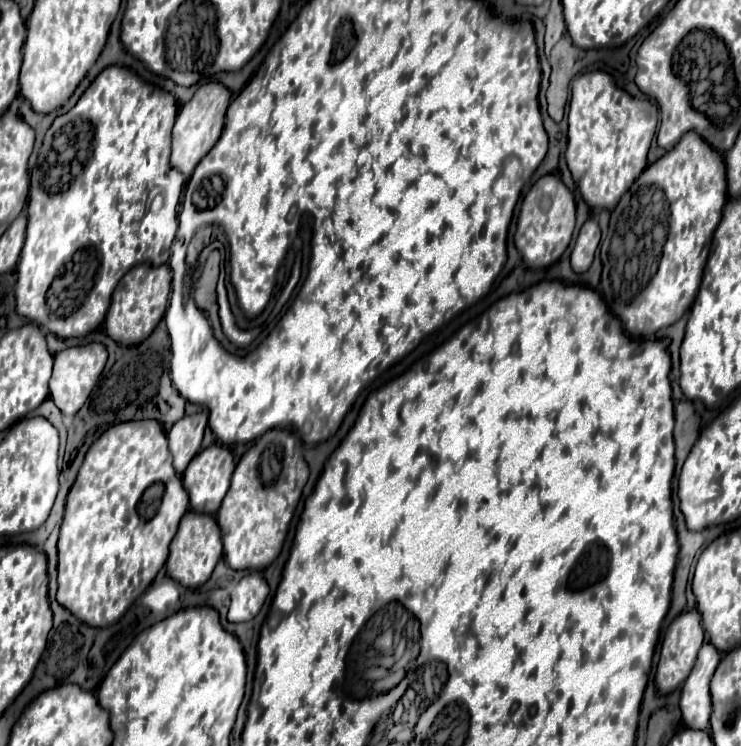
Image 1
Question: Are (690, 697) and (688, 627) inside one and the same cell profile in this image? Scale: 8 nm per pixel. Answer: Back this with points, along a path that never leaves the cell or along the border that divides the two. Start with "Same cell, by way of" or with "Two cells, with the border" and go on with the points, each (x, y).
Two cells, with the border (679, 689), (682, 688), (683, 683), (691, 674), (697, 660), (697, 655), (703, 643), (707, 641)

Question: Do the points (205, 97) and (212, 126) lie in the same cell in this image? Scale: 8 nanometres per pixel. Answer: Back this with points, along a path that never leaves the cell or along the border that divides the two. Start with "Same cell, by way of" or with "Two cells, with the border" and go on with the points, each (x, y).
Same cell, by way of (209, 112)

